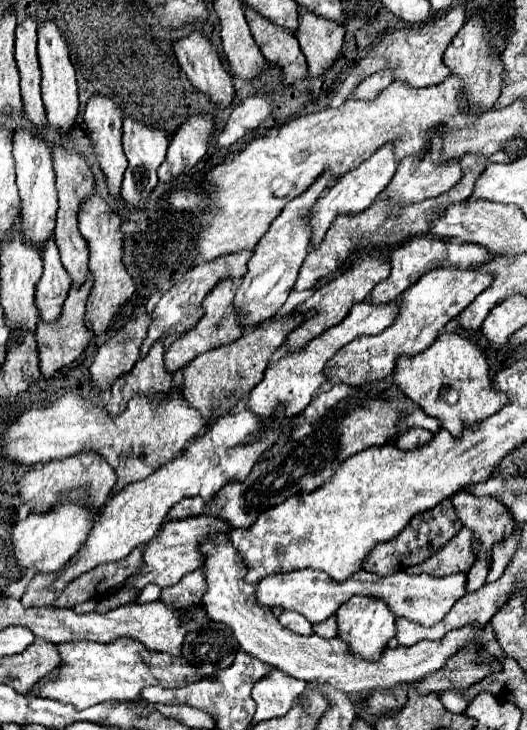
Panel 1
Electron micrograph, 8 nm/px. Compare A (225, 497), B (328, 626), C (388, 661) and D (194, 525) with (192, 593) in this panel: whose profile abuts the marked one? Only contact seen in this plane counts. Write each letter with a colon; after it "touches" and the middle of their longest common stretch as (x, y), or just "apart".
A: apart
B: apart
C: touches (205, 585)
D: touches (181, 578)

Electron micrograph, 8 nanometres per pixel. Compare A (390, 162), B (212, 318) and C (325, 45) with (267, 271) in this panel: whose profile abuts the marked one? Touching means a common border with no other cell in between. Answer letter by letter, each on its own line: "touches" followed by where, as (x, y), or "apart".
A: touches (313, 208)
B: touches (235, 308)
C: apart

